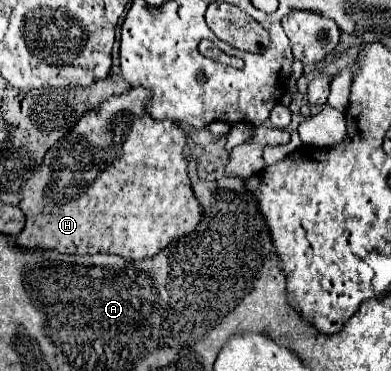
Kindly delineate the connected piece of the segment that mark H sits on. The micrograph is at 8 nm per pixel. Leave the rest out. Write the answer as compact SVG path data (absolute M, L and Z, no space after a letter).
M141 86L131 88L129 94L113 96L109 100L101 102L101 106L97 110L87 112L77 122L77 126L69 132L67 140L61 138L55 146L51 146L51 150L45 154L43 162L33 170L33 174L21 186L19 208L25 214L25 228L17 236L17 244L21 248L45 248L45 250L57 250L61 254L115 254L115 256L129 258L129 260L145 260L145 258L157 254L159 250L163 250L173 238L185 236L187 232L191 232L199 224L201 206L199 206L199 202L197 202L197 198L193 194L193 188L191 188L191 178L189 178L189 172L187 172L187 160L181 154L181 150L185 146L185 134L171 120L163 120L163 122L153 120L143 108L147 98L149 98L149 90L145 90Z

